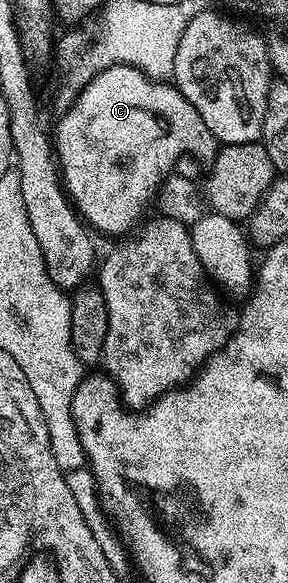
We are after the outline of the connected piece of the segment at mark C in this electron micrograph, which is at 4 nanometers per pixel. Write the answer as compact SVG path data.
M107 66L105 70L88 79L88 83L77 93L70 109L63 111L61 118L64 119L57 124L56 134L54 130L54 152L58 157L58 170L69 199L74 203L81 219L93 231L127 235L127 230L132 225L135 227L145 217L144 209L151 204L156 189L159 186L161 189L165 179L175 171L176 161L183 154L192 153L201 162L211 161L216 156L220 143L200 114L193 111L190 116L191 146L184 135L184 118L174 111L176 109L188 112L192 110L192 106L175 85L164 80L147 78L141 70L136 70L133 66Z

